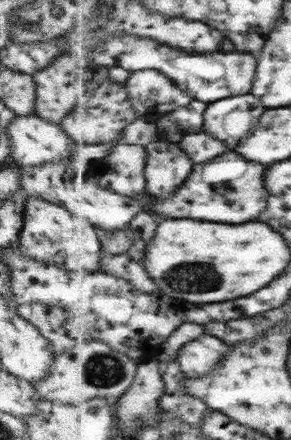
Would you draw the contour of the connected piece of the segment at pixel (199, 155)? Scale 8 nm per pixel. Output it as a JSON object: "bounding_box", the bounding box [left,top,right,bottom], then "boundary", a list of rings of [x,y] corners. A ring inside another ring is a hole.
{"bounding_box":[180,131,231,164],"boundary":[[[207,131],[184,135],[180,145],[192,157],[195,164],[209,163],[231,150],[221,139],[211,137],[211,134],[207,135]]]}

